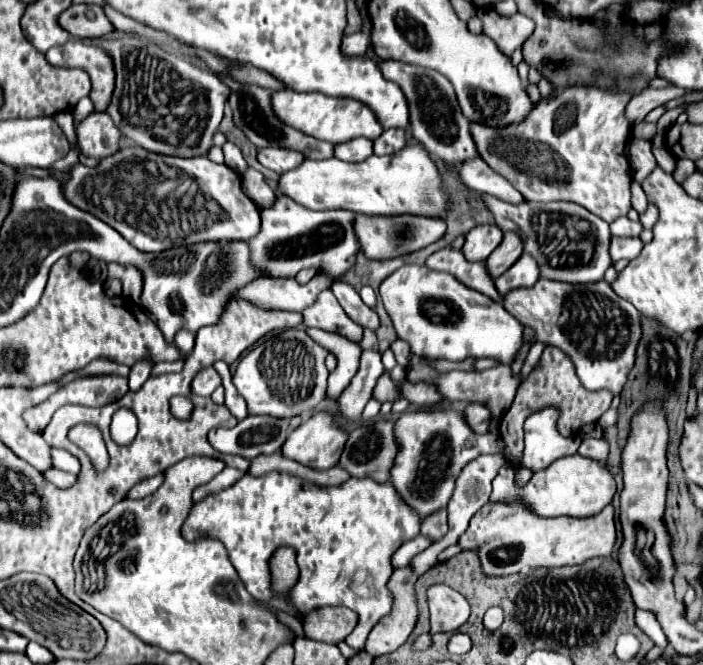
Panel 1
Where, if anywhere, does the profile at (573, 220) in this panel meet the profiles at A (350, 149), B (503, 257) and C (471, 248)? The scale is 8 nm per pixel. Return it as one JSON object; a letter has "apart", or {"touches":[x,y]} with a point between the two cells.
{"A":"apart","B":{"touches":[520,237]},"C":{"touches":[499,227]}}

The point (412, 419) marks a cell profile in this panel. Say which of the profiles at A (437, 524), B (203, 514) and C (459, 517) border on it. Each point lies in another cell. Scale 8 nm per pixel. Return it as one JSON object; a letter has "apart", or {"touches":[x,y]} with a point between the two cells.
{"A":{"touches":[434,512]},"B":{"touches":[404,500]},"C":{"touches":[463,469]}}

